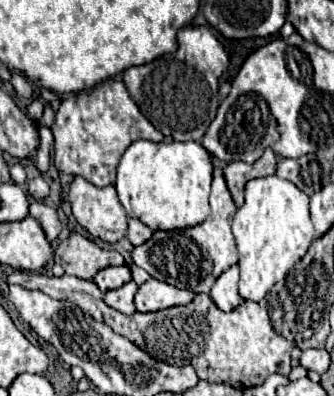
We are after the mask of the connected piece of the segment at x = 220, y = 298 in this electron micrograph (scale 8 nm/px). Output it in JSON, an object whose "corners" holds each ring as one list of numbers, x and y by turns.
{"corners":[[232,266,218,276,210,290,210,298,222,312,232,312,242,304,242,298,238,294,238,266]]}

